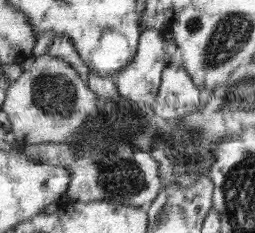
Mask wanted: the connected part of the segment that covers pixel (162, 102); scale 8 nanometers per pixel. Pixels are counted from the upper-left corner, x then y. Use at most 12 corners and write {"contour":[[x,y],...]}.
{"contour":[[179,60],[167,62],[151,109],[166,120],[199,112],[201,90]]}

